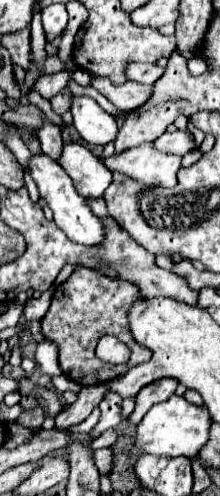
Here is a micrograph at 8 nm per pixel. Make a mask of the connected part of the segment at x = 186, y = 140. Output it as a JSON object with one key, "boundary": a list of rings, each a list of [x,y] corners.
{"boundary":[[[175,130],[175,132],[165,132],[161,138],[157,138],[155,148],[161,152],[171,152],[171,154],[179,154],[185,156],[189,152],[193,152],[197,148],[197,142],[193,138],[193,134],[189,130]]]}

